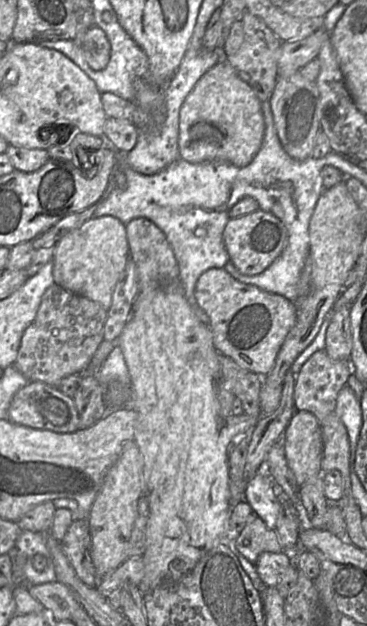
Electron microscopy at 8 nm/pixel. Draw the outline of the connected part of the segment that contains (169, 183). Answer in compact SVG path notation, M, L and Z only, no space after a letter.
M117 151L118 165L126 177L126 188L115 188L110 195L98 202L94 218L110 215L117 218L123 224L135 218L143 217L151 220L165 235L169 242L179 267L179 281L182 285L184 295L193 307L198 318L208 324L208 317L197 306L194 290L201 274L211 268L223 268L229 261L228 253L223 243L223 230L228 222L229 210L239 200L250 195L258 195L260 191L252 186L255 183L247 178L246 174L238 174L243 167L237 167L226 162L201 162L190 163L178 159L163 170L152 175L143 175L134 171L125 162L127 152Z

